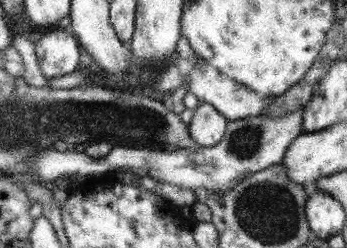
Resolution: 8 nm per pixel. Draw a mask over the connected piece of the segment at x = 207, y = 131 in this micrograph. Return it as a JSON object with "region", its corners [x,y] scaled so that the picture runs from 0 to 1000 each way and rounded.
{"region":[[[576,415],[556,444],[542,508],[559,605],[620,589],[637,565],[657,488],[597,415]]]}

